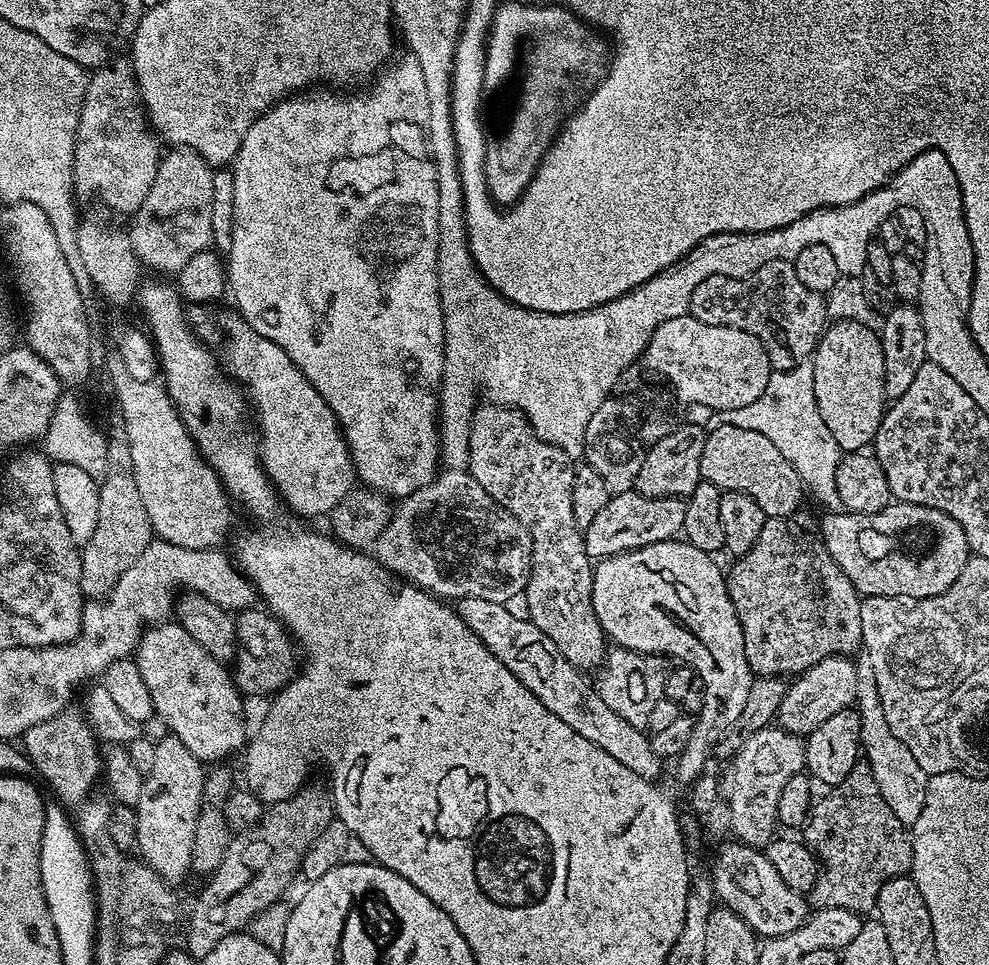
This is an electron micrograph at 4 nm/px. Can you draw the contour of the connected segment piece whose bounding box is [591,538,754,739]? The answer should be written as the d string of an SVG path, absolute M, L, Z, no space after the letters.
M676 538L663 540L660 543L651 543L650 546L639 548L638 551L624 552L622 555L605 557L597 561L592 573L592 608L595 610L596 620L600 624L601 631L605 637L612 641L617 647L627 648L629 652L641 652L644 655L662 656L665 658L674 657L683 665L692 668L695 677L702 680L703 686L708 688L708 700L716 704L716 737L721 738L721 734L734 724L738 715L742 714L742 709L746 706L746 699L749 698L750 686L754 679L752 668L746 662L745 639L742 638L741 624L738 622L737 612L733 608L731 599L728 597L726 588L726 578L719 566L713 561L714 558L685 540Z

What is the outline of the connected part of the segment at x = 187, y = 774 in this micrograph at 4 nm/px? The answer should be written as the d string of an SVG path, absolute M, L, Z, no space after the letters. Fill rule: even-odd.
M164 734L161 740L155 741L155 746L154 766L150 766L150 770L146 773L142 794L134 806L138 818L136 848L144 863L148 864L169 885L176 886L184 875L189 875L192 866L194 822L198 822L206 768L200 759L190 754L190 750L186 750L186 746L182 746L182 742L176 736Z

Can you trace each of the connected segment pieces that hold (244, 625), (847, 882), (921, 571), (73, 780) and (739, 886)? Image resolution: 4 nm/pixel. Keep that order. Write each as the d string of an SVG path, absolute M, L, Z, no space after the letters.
M253 606L238 616L236 638L238 647L234 657L234 683L245 697L271 698L285 688L298 671L298 652L287 628L267 611Z
M858 762L842 778L842 782L831 785L824 797L812 805L807 820L802 825L802 840L819 860L816 884L810 893L810 900L816 908L836 908L841 914L848 912L869 912L876 907L878 890L890 878L909 875L912 871L912 837L909 829L898 818L882 798L878 784L874 782L872 767L866 762Z
M887 504L878 514L828 512L819 535L834 562L850 578L861 597L909 596L921 600L942 594L954 584L970 549L962 526L930 506Z
M65 710L57 716L50 718L44 722L38 722L36 726L30 726L24 732L22 737L22 751L27 756L31 767L37 772L40 771L40 776L46 783L52 787L52 792L64 804L77 806L83 803L85 799L93 795L96 780L102 776L102 748L98 743L95 734L92 732L87 720L79 711Z
M729 841L717 850L710 864L708 879L713 895L725 907L739 914L757 937L772 939L796 930L810 914L807 897L787 886L761 849Z

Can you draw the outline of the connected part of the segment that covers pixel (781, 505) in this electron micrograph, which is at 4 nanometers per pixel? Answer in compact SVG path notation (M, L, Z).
M718 426L704 437L699 459L701 479L716 485L720 491L745 492L769 518L788 518L804 499L800 475L782 457L770 438L740 426Z

